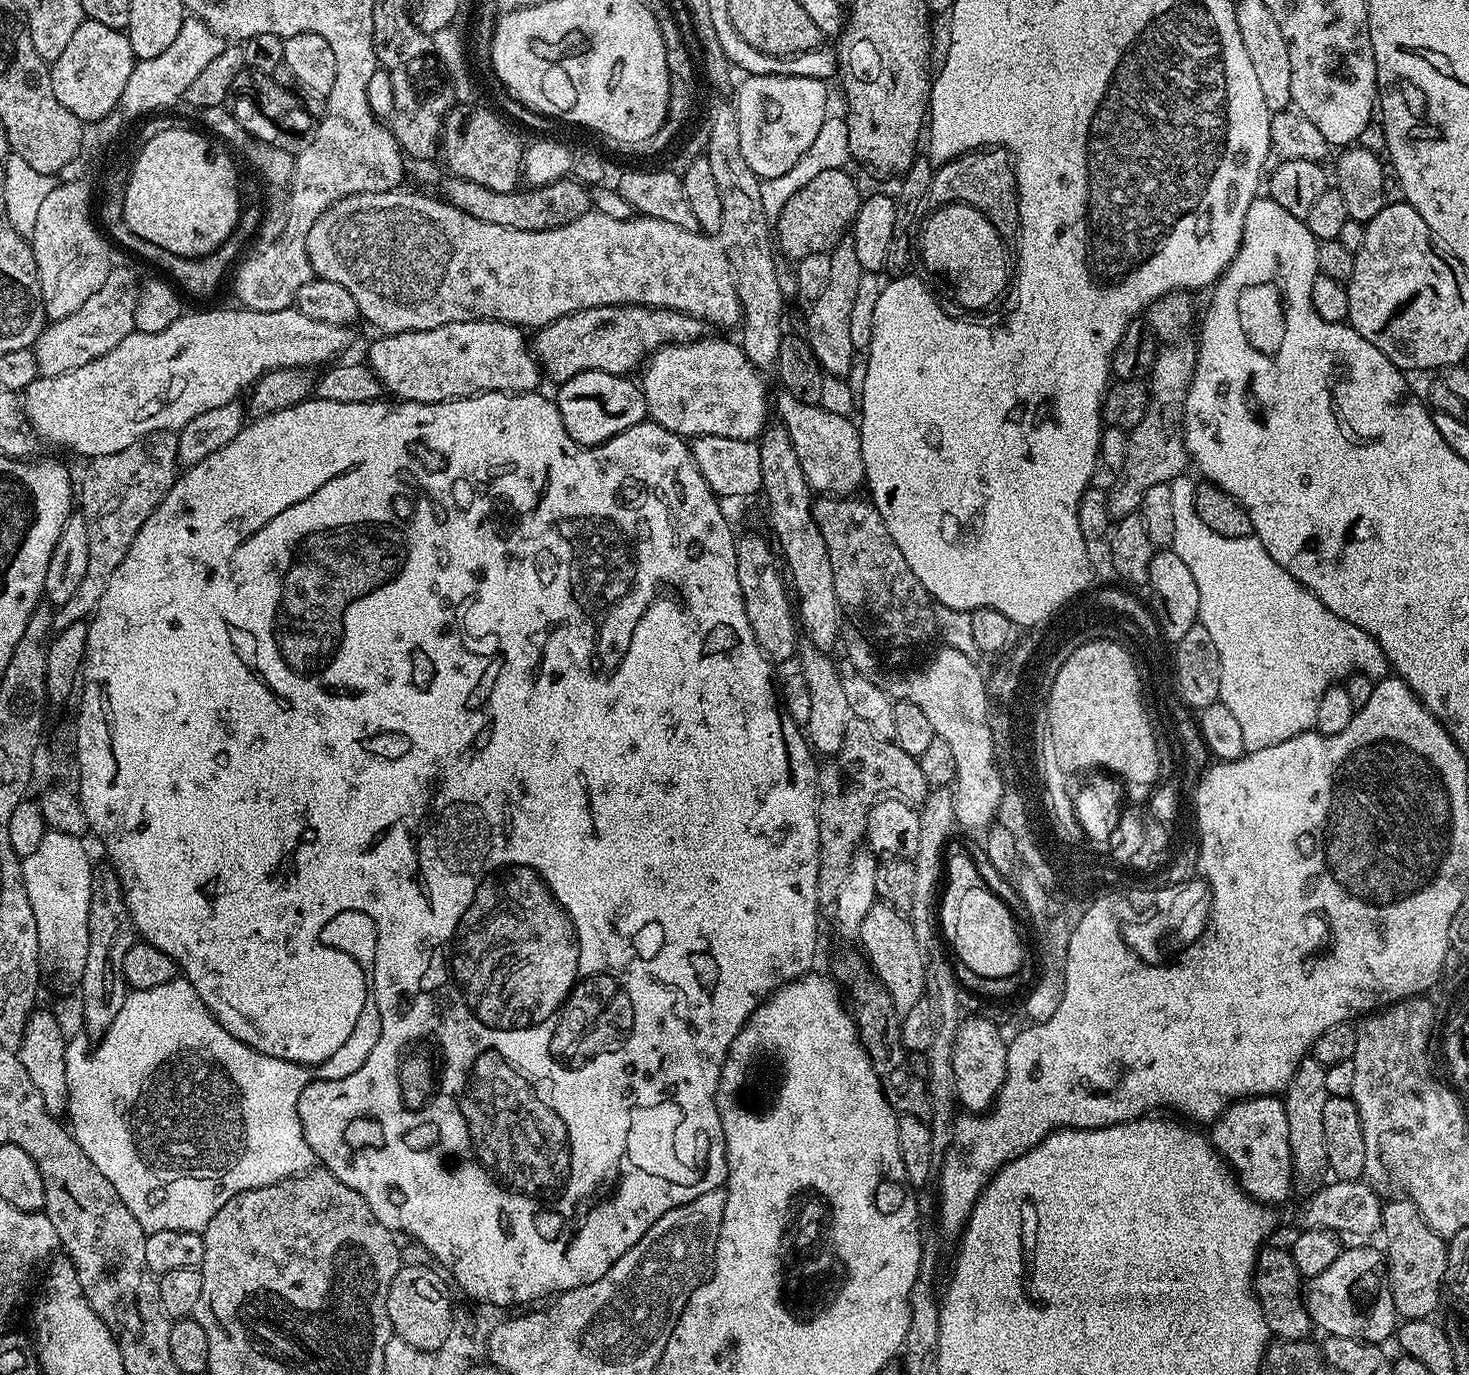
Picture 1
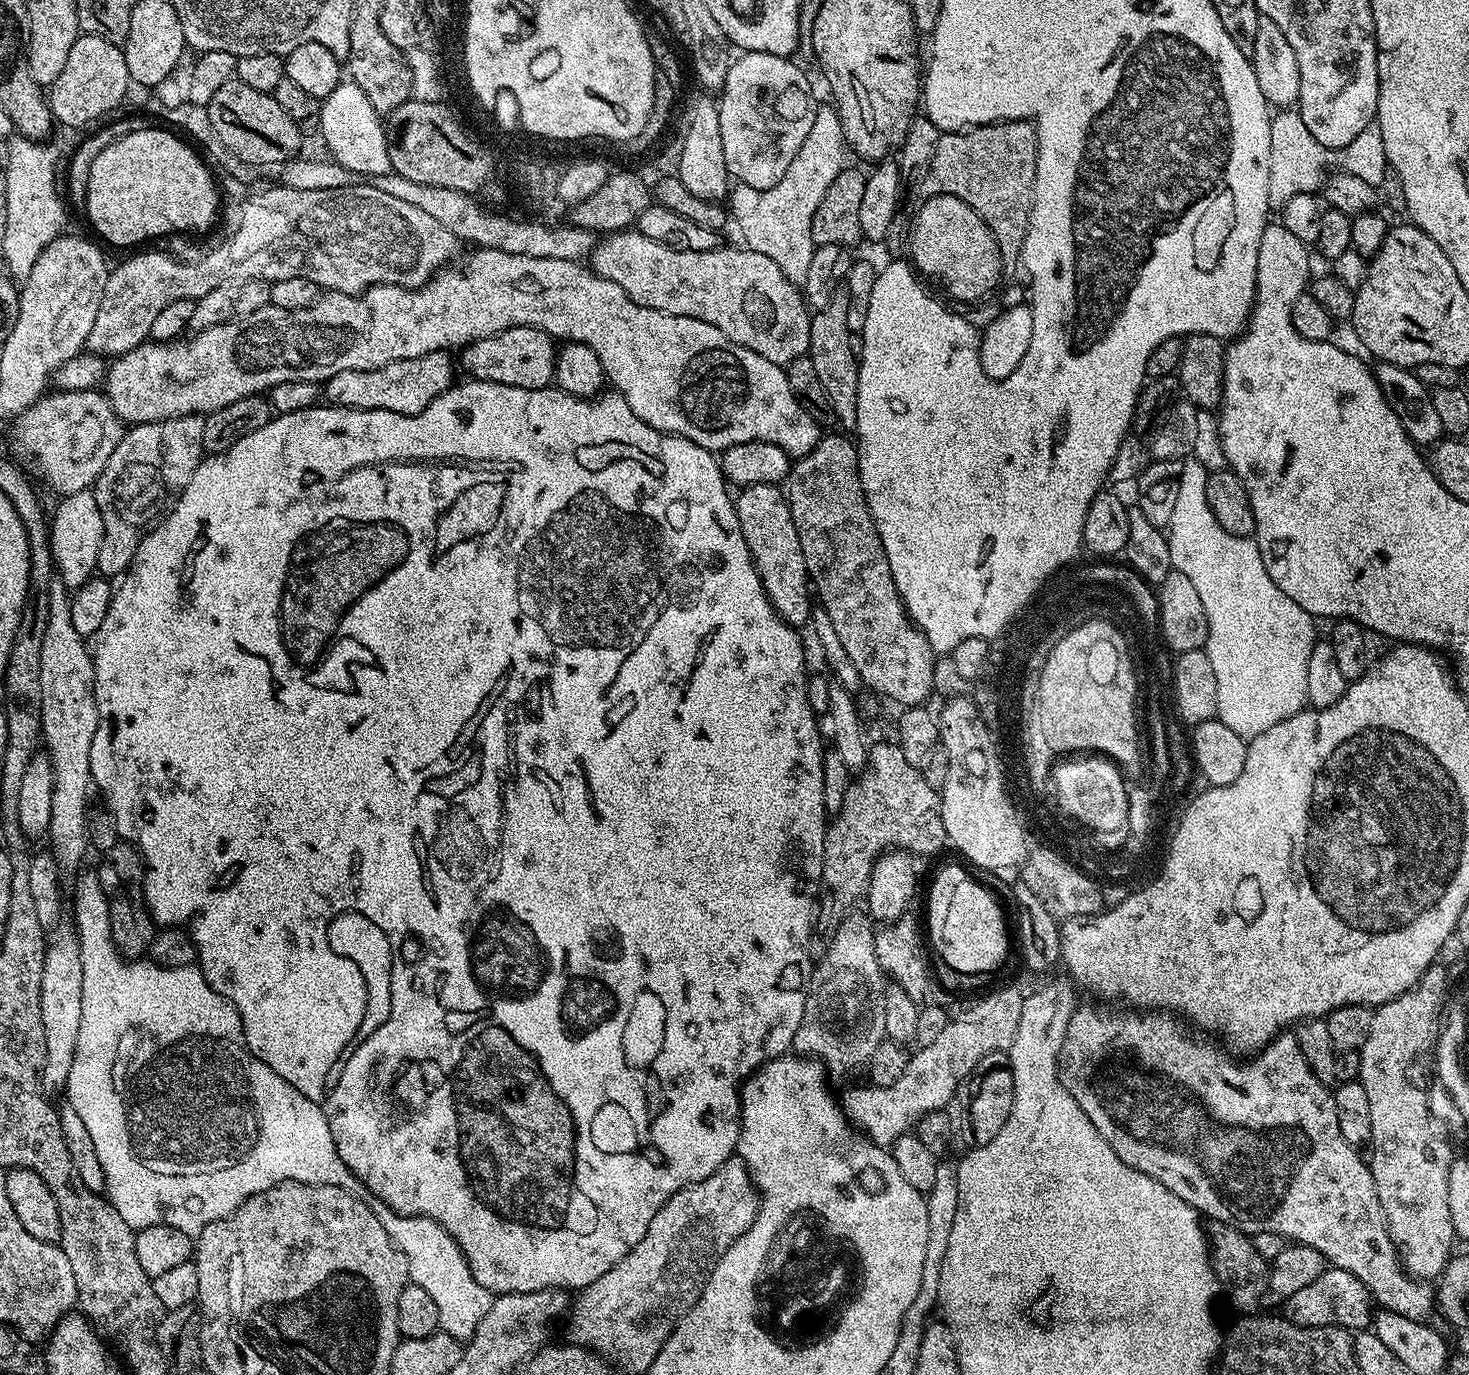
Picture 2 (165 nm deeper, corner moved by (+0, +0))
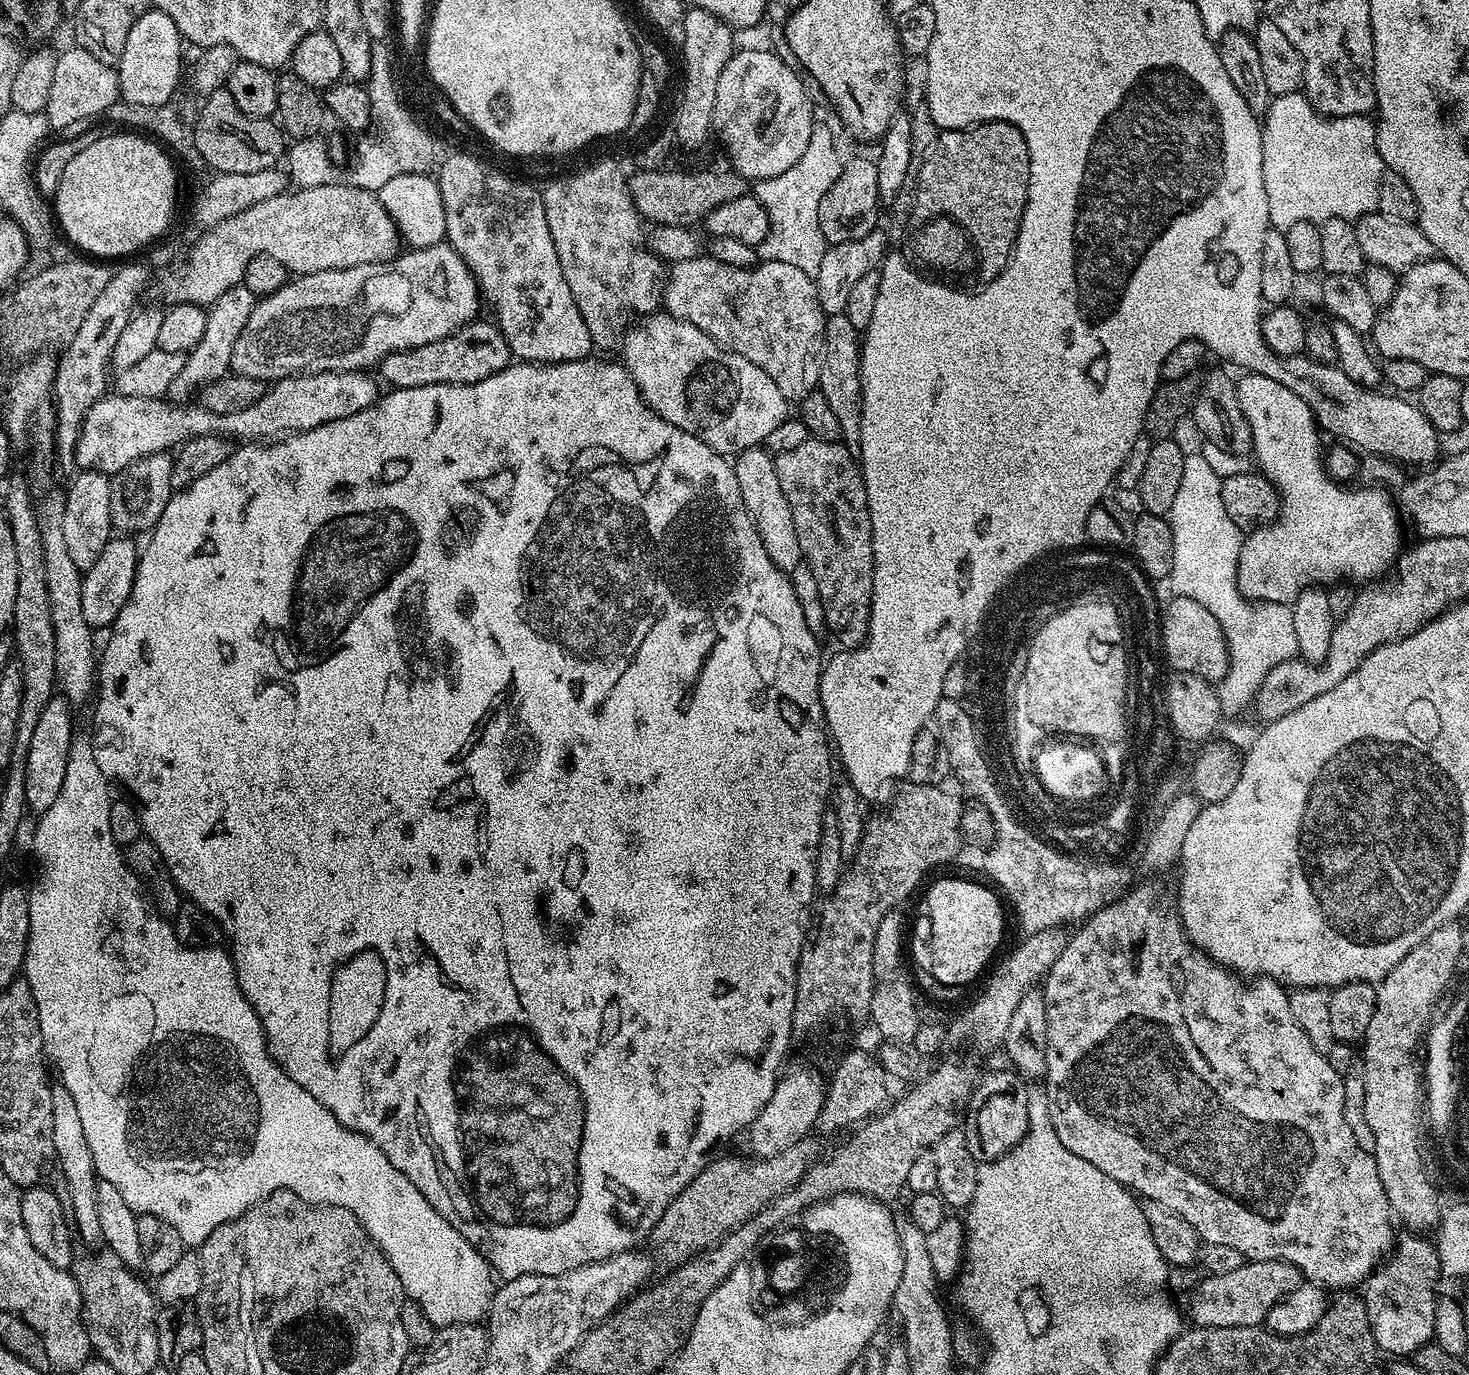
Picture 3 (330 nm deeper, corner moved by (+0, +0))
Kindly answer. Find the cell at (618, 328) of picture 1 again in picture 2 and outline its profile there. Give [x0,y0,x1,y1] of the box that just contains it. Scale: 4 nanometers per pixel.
[458,326,557,390]

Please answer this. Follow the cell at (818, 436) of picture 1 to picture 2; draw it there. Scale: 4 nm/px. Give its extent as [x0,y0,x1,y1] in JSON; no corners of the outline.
[102,247,822,458]

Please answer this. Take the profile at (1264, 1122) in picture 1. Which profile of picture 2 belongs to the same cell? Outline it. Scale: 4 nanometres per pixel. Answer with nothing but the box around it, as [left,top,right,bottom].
[1056,1004,1436,1322]

